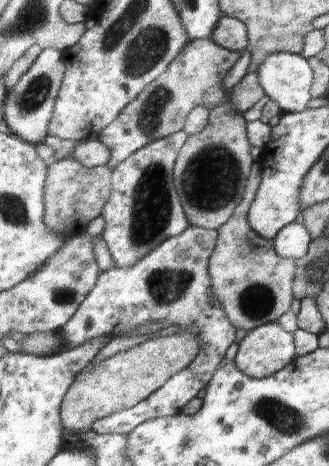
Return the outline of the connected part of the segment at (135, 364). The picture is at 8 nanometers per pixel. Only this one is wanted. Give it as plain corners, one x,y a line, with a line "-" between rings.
175,331
167,336
151,336
141,344
115,356
85,367
76,376
76,382
69,387
60,407
60,419
67,432
92,430
96,420
112,415
113,412
135,407
163,387
178,372
186,369
200,354
200,343
193,333

